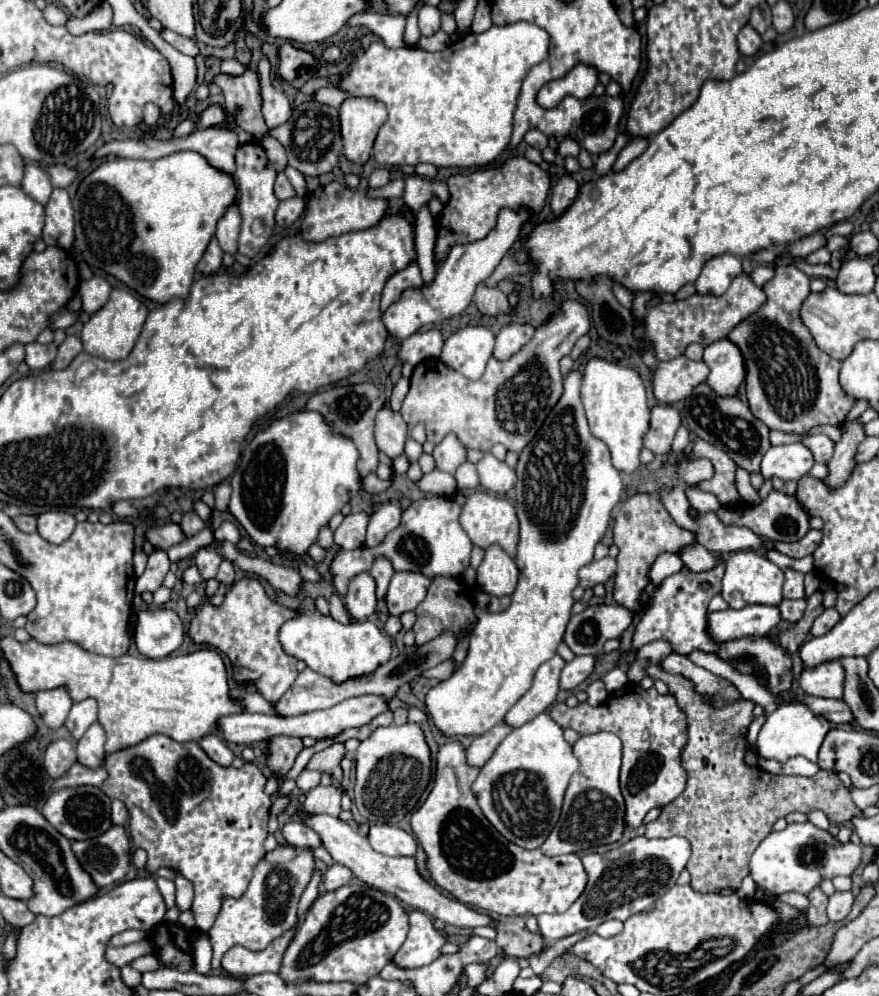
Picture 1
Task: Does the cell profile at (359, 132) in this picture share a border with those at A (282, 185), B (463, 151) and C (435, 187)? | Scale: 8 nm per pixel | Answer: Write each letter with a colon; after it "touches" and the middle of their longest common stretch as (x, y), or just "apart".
A: apart
B: touches (383, 124)
C: apart

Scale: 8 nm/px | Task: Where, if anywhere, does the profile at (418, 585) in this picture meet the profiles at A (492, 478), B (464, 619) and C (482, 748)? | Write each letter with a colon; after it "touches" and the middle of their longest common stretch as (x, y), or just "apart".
A: apart
B: touches (424, 597)
C: apart

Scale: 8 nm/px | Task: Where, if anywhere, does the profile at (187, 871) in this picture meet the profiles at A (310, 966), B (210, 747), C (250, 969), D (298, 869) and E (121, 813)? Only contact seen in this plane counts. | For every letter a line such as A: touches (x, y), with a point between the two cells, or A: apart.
A: apart
B: touches (210, 757)
C: apart
D: touches (233, 896)
E: touches (124, 806)

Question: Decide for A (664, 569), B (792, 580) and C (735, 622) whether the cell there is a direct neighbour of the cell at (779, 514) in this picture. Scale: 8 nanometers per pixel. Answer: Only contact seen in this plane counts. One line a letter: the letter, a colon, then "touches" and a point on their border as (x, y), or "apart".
A: apart
B: apart
C: apart

